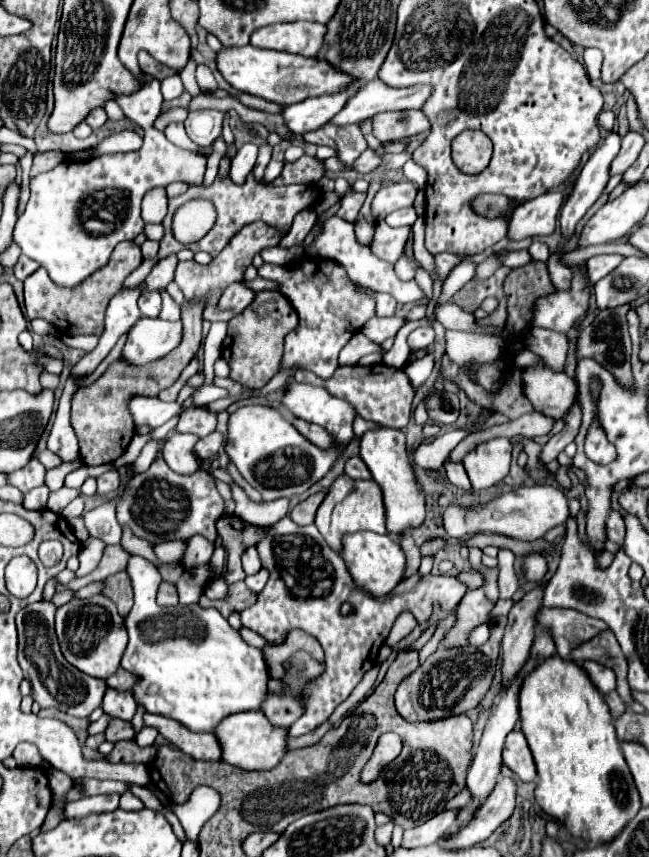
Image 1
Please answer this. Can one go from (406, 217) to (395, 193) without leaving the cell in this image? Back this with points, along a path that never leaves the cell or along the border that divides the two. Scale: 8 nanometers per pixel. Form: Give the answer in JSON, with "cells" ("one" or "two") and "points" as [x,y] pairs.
{"cells":"two","points":[[384,220],[389,214],[392,214],[394,211],[413,205]]}

